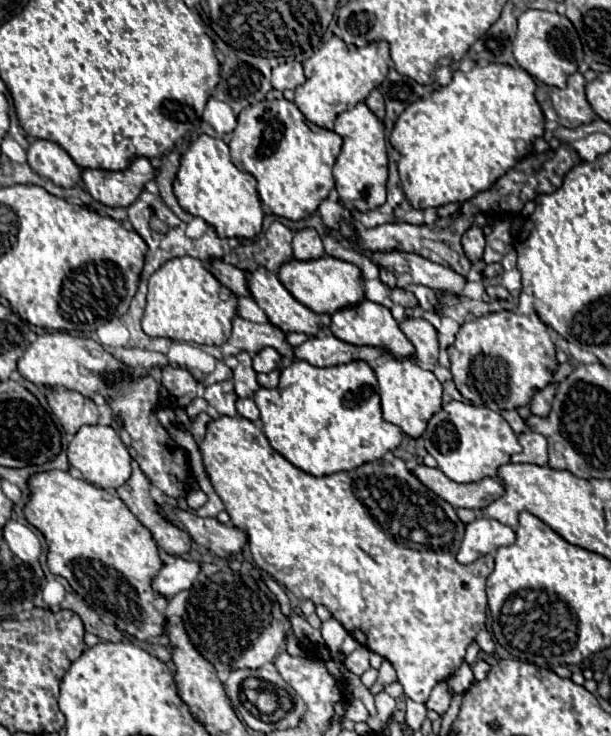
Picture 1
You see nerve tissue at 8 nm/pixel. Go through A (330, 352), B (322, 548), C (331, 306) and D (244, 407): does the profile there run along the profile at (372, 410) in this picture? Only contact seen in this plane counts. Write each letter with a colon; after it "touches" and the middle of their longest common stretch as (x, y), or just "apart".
A: touches (334, 365)
B: touches (302, 469)
C: apart
D: touches (257, 408)

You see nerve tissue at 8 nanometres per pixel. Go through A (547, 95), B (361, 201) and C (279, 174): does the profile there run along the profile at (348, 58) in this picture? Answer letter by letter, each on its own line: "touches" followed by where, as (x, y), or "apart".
A: apart
B: touches (344, 111)
C: touches (310, 120)

